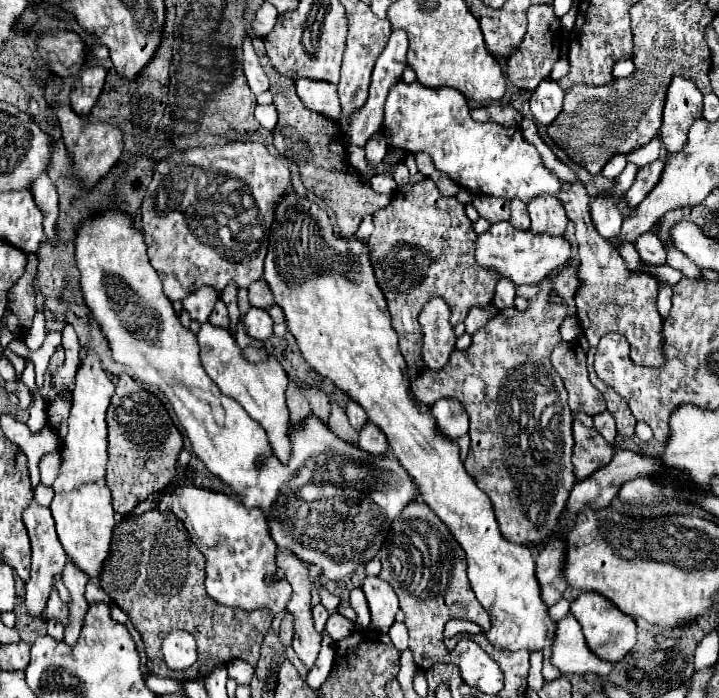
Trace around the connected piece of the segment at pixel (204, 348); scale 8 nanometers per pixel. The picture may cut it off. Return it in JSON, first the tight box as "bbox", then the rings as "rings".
{"bbox":[197,321,289,463],"rings":[[[211,321],[201,325],[197,339],[199,339],[199,347],[201,347],[201,363],[203,363],[205,371],[209,373],[209,377],[219,385],[221,393],[237,399],[243,405],[243,409],[265,427],[271,447],[273,447],[273,453],[283,463],[289,461],[289,439],[287,439],[289,411],[285,407],[285,387],[287,387],[289,377],[283,371],[283,367],[279,365],[279,361],[273,355],[261,363],[247,361],[241,355],[241,347],[237,345],[237,341],[229,333],[229,329],[217,327]]]}

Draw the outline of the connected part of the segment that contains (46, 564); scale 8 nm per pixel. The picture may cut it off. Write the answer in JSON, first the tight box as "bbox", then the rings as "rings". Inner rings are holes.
{"bbox":[23,503,67,619],"rings":[[[31,503],[25,511],[23,511],[23,519],[25,519],[25,527],[31,539],[31,549],[33,549],[33,561],[31,561],[31,579],[29,583],[25,583],[27,587],[27,595],[25,595],[25,605],[29,615],[33,615],[35,619],[41,619],[45,607],[47,607],[47,597],[51,593],[51,585],[53,585],[53,577],[63,573],[63,567],[67,563],[67,555],[57,539],[55,533],[55,523],[53,523],[53,515],[47,507],[41,507],[37,503]]]}

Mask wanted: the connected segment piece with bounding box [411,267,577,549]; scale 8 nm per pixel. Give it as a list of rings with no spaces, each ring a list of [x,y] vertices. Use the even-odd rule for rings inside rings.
[[[565,267],[557,273],[555,279],[543,279],[541,291],[535,299],[529,301],[527,311],[507,309],[499,311],[483,329],[473,335],[473,345],[467,351],[455,349],[449,357],[449,363],[441,371],[425,369],[419,377],[411,381],[411,391],[415,399],[423,405],[429,405],[429,391],[441,391],[443,397],[455,397],[463,403],[469,413],[469,435],[471,435],[471,451],[465,461],[467,473],[475,479],[477,487],[487,493],[493,503],[499,529],[503,537],[517,545],[527,545],[535,549],[545,543],[557,529],[559,517],[569,499],[569,491],[575,485],[575,473],[571,463],[573,451],[573,433],[571,433],[571,411],[567,405],[567,391],[563,387],[561,377],[551,367],[549,355],[559,345],[559,325],[561,321],[573,313],[573,291],[577,289],[577,273],[573,267]],[[555,289],[567,303],[567,307],[555,307],[547,301],[547,293]],[[475,375],[485,383],[485,397],[479,403],[469,403],[463,397],[463,381]]]

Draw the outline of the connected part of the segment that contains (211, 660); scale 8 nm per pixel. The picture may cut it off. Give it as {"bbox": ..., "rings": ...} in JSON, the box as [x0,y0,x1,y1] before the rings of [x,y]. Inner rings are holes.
{"bbox":[101,511,271,681],"rings":[[[149,511],[117,523],[113,531],[113,551],[105,563],[101,587],[141,633],[149,657],[147,667],[153,675],[191,681],[207,677],[215,665],[233,659],[245,659],[251,665],[257,663],[261,641],[271,627],[269,615],[265,615],[265,611],[241,611],[213,603],[213,599],[205,595],[203,581],[205,557],[175,515]],[[177,629],[189,631],[197,641],[197,663],[185,671],[169,669],[161,655],[163,639],[169,631]]]}

